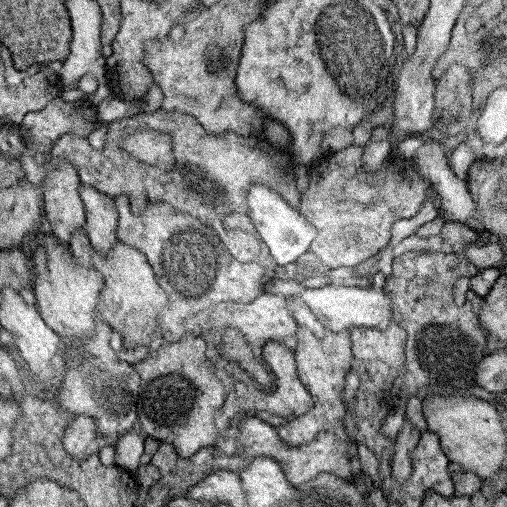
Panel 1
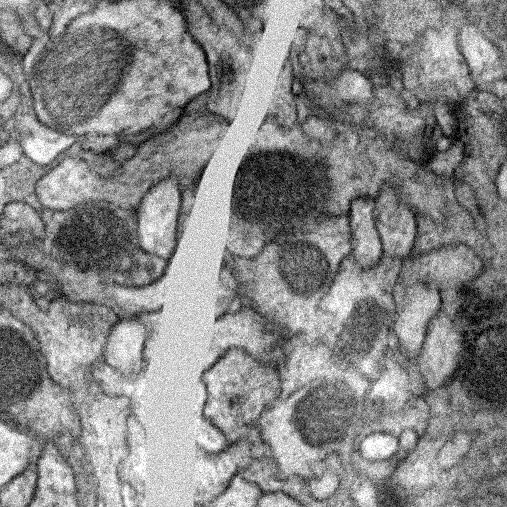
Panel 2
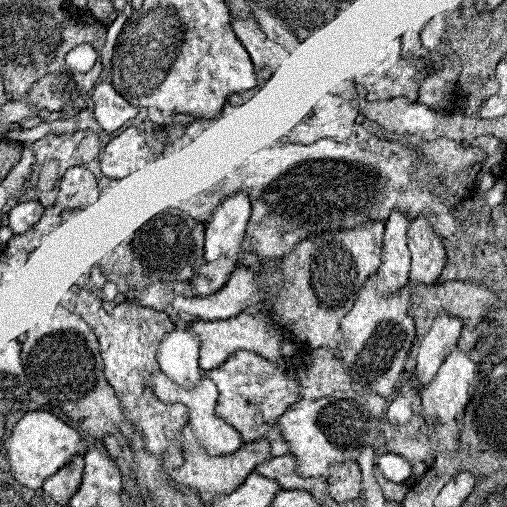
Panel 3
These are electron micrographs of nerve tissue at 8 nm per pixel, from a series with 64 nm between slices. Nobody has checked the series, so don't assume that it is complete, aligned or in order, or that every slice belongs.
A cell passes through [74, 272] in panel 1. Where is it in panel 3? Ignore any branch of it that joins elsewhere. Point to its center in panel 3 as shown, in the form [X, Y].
[444, 338]

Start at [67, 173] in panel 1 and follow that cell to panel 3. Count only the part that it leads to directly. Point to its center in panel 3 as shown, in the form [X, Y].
[428, 256]

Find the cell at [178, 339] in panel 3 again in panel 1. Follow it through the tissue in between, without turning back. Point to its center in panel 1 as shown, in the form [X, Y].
[300, 311]

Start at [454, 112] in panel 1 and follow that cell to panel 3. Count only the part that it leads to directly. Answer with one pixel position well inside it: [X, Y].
[13, 113]

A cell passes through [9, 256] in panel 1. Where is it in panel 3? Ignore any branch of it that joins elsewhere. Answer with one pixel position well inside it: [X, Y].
[469, 302]

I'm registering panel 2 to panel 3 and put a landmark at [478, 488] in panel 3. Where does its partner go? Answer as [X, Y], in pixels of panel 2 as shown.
[476, 443]

